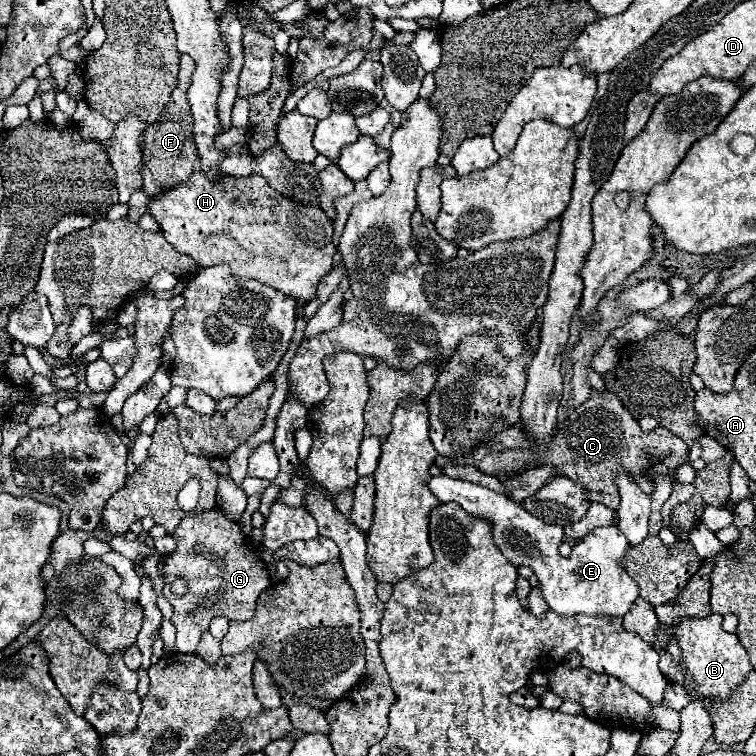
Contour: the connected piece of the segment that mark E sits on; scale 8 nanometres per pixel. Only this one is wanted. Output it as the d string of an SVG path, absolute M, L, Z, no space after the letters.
M444 474L432 478L428 486L440 502L454 500L468 514L476 518L484 518L486 522L492 524L494 544L500 548L502 556L516 568L530 566L534 570L542 590L542 598L546 600L552 612L564 618L576 614L618 618L624 616L634 604L634 600L638 598L638 584L628 576L624 568L624 558L630 544L618 526L594 528L586 538L578 540L570 556L562 556L560 554L560 546L564 538L562 526L546 524L544 520L534 518L518 502L508 500L506 496L488 490L480 484L454 480Z

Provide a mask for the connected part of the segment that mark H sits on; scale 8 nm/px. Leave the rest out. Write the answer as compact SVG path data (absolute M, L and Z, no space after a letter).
M194 170L186 182L176 184L162 194L150 196L148 214L152 214L160 224L166 240L178 252L192 256L202 268L226 262L236 278L252 278L280 288L298 302L312 300L312 296L316 296L316 284L320 284L320 280L324 280L324 276L334 268L336 246L332 244L332 220L324 214L324 210L318 206L292 202L290 198L276 194L274 188L270 188L270 184L256 174L248 178L224 174L218 182L212 182L202 170Z

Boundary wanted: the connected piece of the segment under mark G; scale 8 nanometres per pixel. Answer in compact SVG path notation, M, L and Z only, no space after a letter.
M218 508L206 510L200 516L186 516L176 528L174 538L178 540L178 548L164 558L164 568L162 568L166 582L164 596L174 608L172 624L176 626L176 644L174 644L176 652L196 654L200 636L202 632L208 630L208 624L212 618L226 616L228 620L250 620L254 616L256 600L270 586L270 576L258 552L252 548L252 544L242 534L240 526L228 520Z

